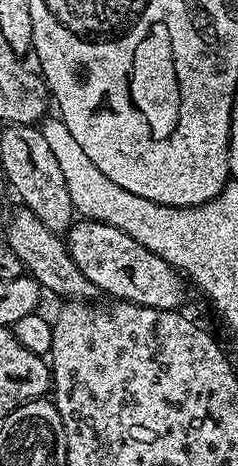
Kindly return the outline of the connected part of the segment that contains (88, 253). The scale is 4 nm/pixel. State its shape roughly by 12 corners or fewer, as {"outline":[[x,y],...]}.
{"outline":[[82,218],[65,244],[116,302],[178,310],[179,270],[129,235]]}

